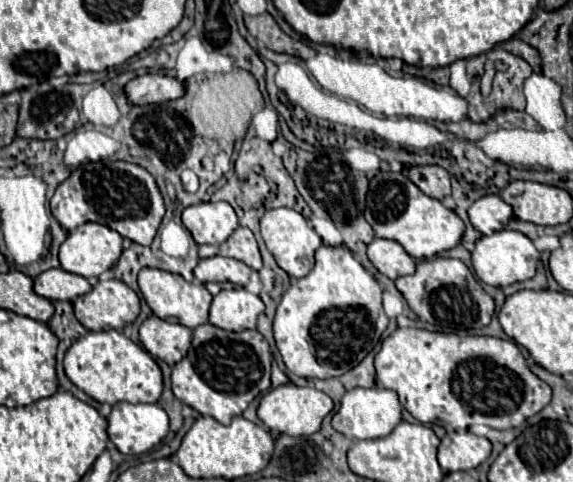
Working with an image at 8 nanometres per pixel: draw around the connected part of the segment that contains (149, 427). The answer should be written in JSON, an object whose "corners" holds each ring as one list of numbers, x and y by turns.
{"corners":[[118,402,108,416,108,436,122,454,142,454,168,434,168,416,158,404]]}

